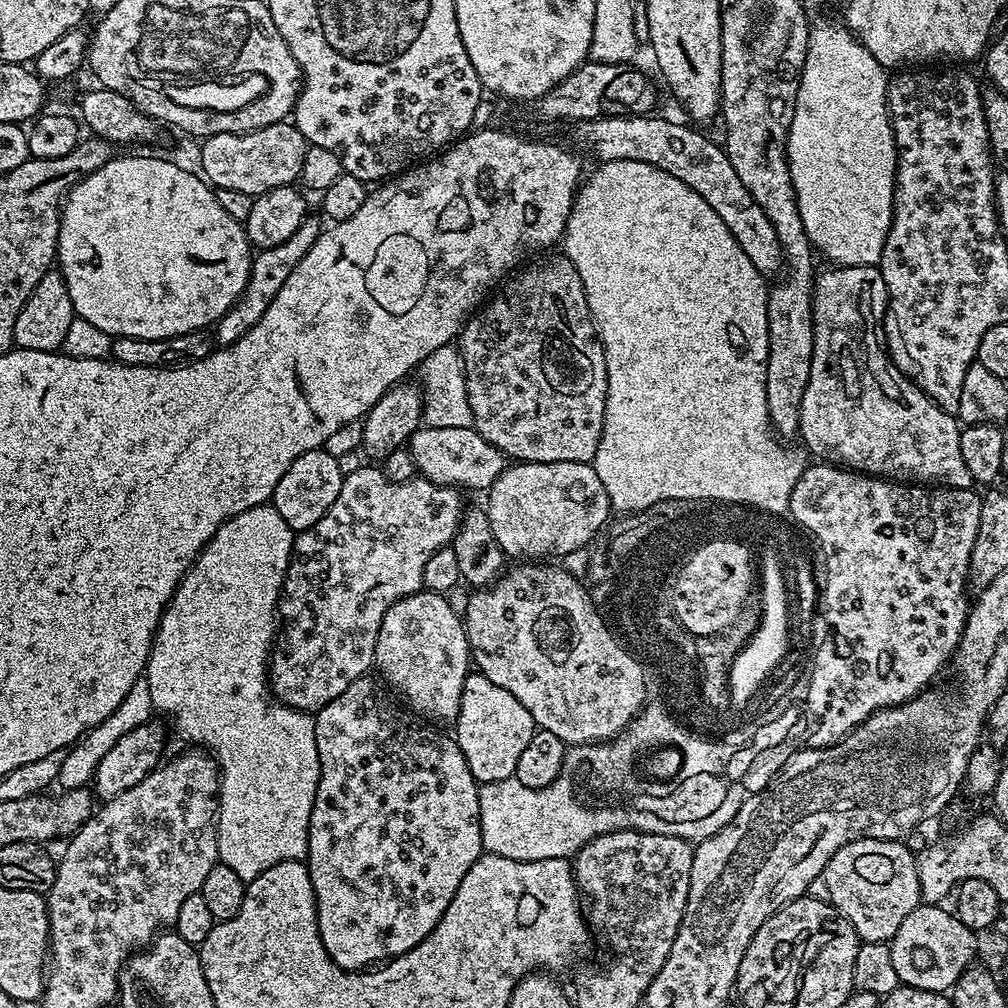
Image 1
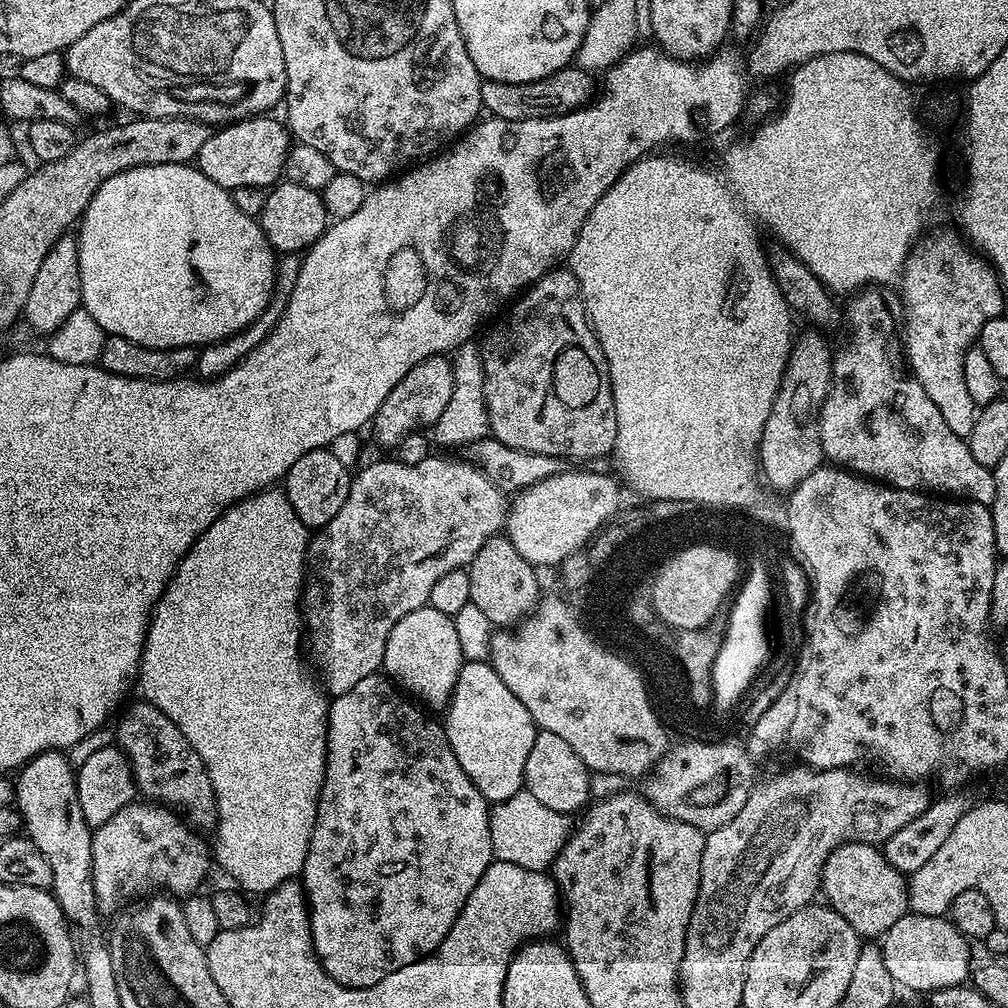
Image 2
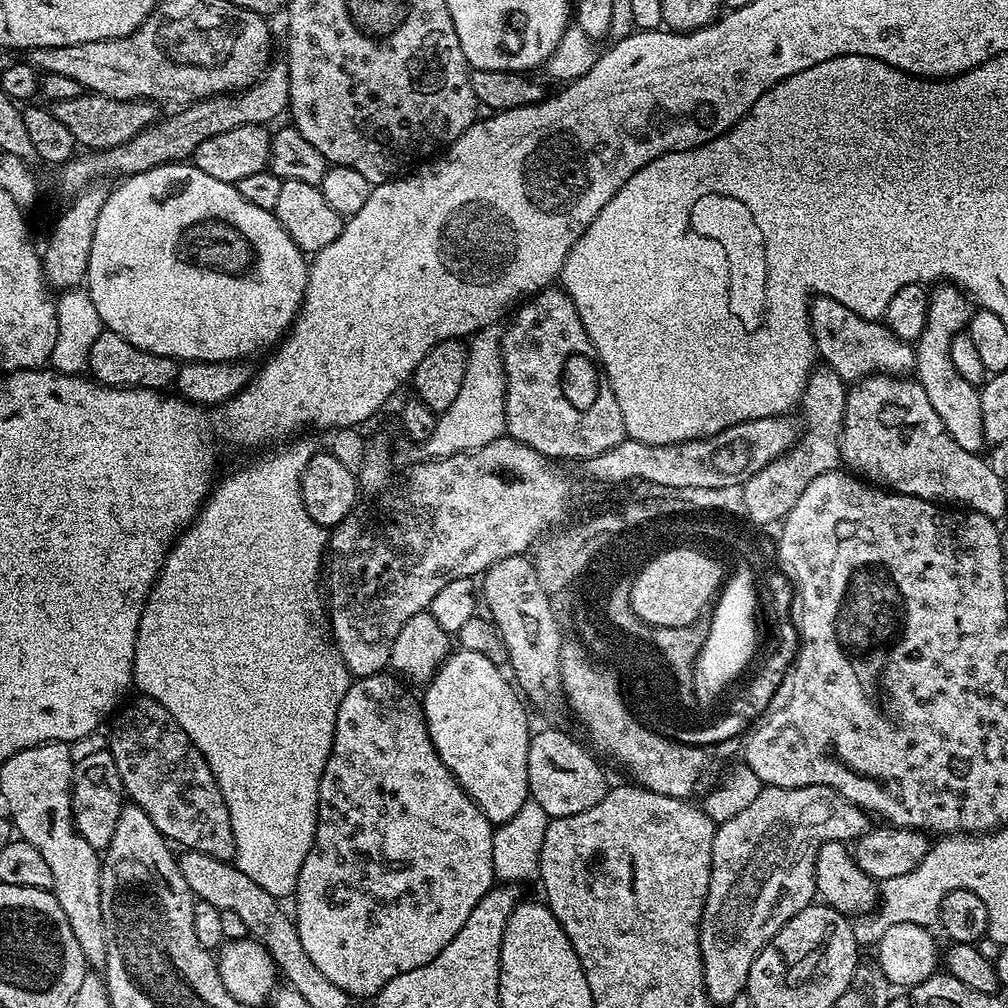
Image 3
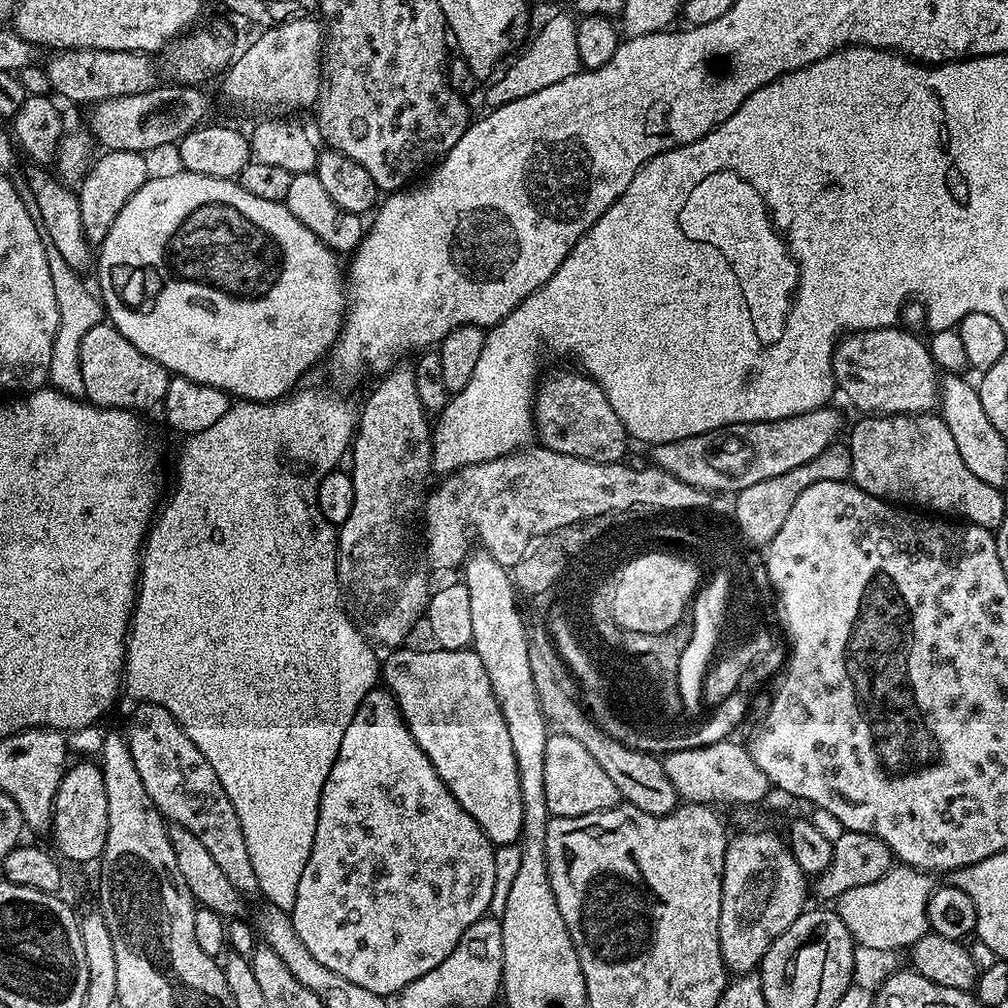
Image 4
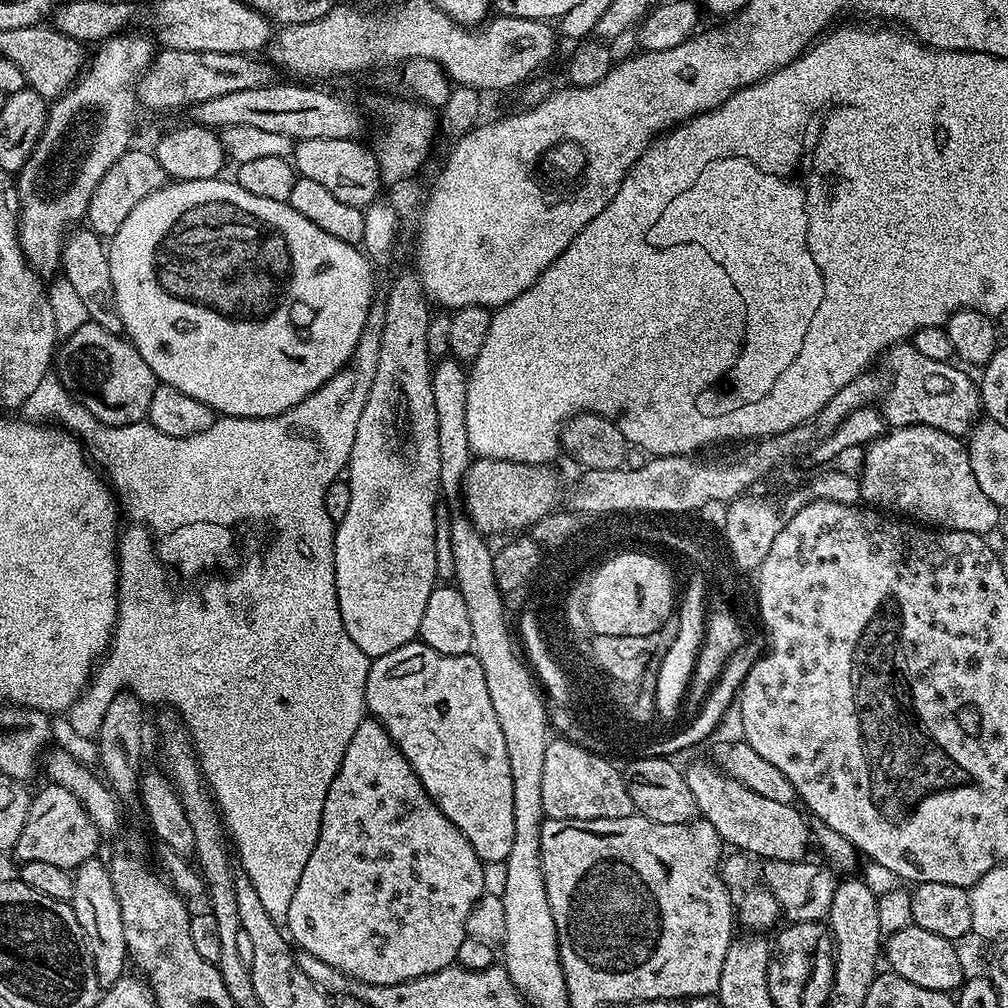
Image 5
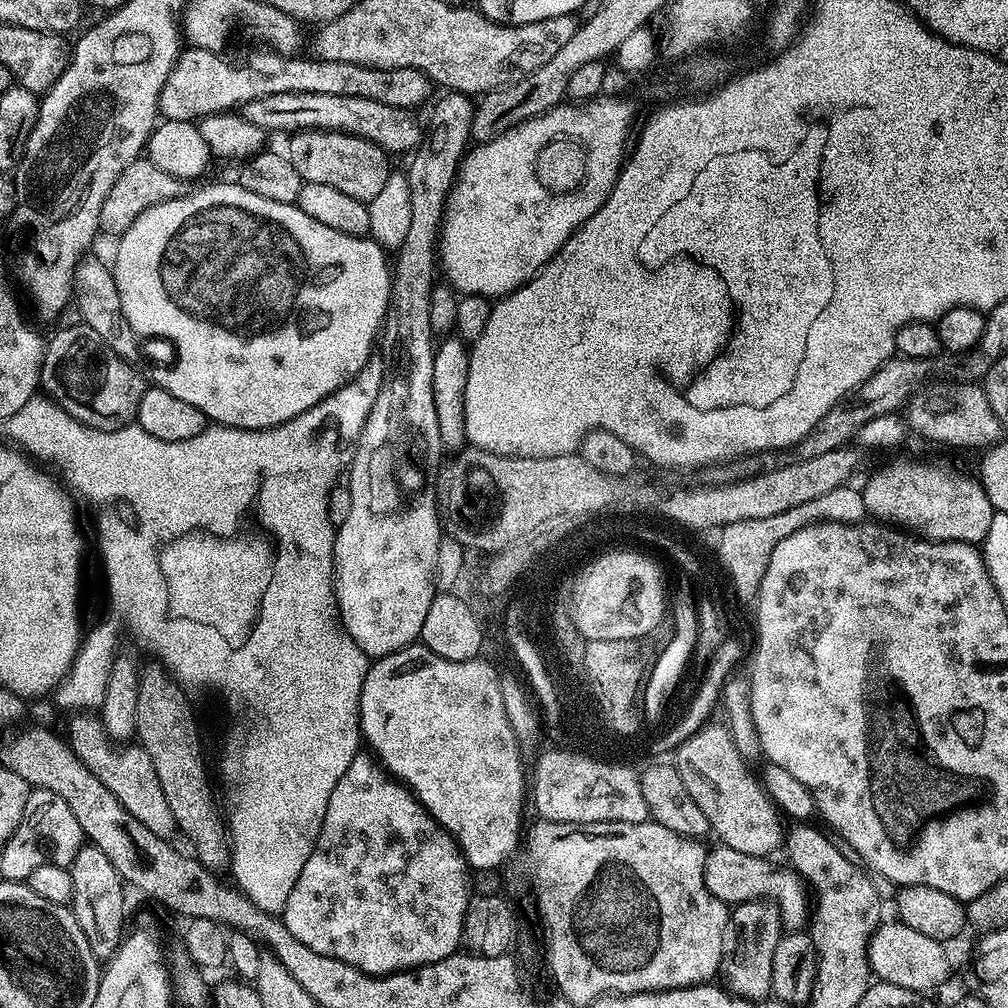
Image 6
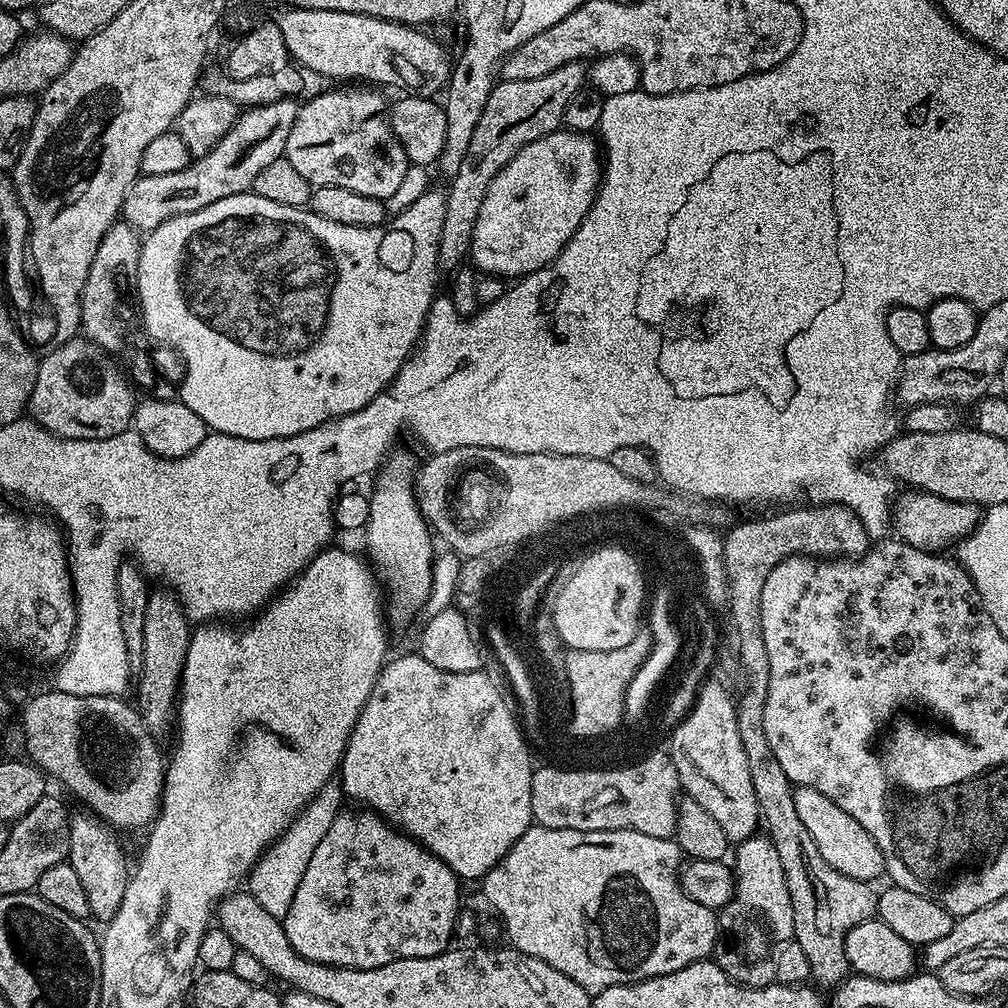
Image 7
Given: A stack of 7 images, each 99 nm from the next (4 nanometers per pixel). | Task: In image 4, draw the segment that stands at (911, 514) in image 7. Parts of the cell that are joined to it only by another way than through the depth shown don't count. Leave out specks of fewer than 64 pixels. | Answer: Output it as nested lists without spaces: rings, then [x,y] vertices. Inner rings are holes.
[[[872,414],[860,419],[864,420],[853,426],[852,437],[846,440],[852,463],[851,483],[866,494],[897,506],[911,506],[993,530],[1000,525],[1005,493],[982,482],[967,468],[954,437],[939,415]]]

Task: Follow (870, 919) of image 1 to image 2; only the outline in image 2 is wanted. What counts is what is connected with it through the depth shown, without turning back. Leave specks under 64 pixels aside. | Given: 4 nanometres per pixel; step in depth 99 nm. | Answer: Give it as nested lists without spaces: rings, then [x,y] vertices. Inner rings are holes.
[[[843,844],[834,849],[820,869],[820,888],[825,901],[861,938],[883,937],[909,911],[905,873],[894,870],[874,844]]]

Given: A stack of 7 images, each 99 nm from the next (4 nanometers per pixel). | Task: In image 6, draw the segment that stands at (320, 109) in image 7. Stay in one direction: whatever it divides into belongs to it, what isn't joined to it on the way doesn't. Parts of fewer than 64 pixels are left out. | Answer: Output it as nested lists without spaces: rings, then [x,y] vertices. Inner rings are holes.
[[[305,130],[297,132],[286,147],[288,161],[298,170],[305,182],[323,182],[335,186],[350,198],[369,202],[381,193],[390,171],[389,153],[374,142],[363,140],[361,136],[351,136],[348,132],[328,132],[325,130]]]

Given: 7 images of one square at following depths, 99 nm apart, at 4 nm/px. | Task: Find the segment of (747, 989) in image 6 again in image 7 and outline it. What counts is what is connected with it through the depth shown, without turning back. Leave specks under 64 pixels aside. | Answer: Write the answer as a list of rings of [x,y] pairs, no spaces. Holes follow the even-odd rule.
[[[757,834],[739,841],[735,845],[734,856],[735,852],[736,892],[718,916],[719,927],[728,931],[732,945],[724,949],[721,947],[715,953],[714,960],[736,984],[764,988],[776,983],[778,950],[794,939],[794,906],[790,902],[782,858],[778,858],[778,850],[767,834]]]

